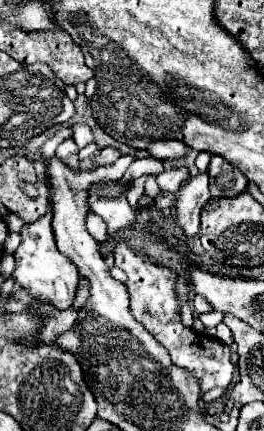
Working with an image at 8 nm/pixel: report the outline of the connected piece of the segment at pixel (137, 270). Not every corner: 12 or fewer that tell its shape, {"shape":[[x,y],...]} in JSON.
{"shape":[[114,246],[130,312],[200,378],[228,390],[230,348],[180,320],[176,274]]}

